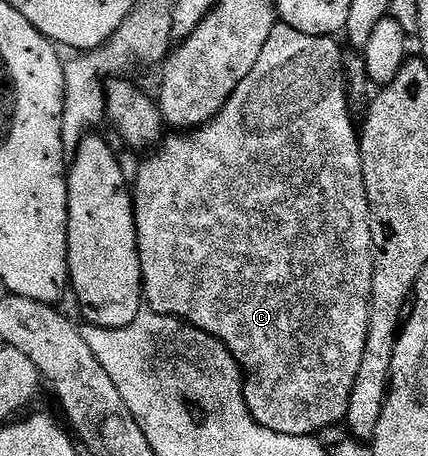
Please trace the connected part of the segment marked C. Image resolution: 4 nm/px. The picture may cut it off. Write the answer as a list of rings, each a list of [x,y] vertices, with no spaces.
[[[283,23],[277,24],[272,30],[266,43],[262,47],[262,53],[258,55],[258,61],[238,83],[238,87],[228,96],[228,101],[211,117],[201,125],[199,129],[191,131],[180,131],[176,137],[165,136],[161,140],[155,151],[149,152],[148,157],[140,165],[140,170],[136,173],[136,185],[134,181],[134,208],[136,211],[136,234],[138,235],[138,247],[140,248],[140,266],[142,267],[142,297],[147,308],[154,313],[164,313],[167,317],[179,317],[181,321],[187,321],[196,329],[201,329],[209,333],[211,337],[216,337],[232,353],[232,358],[240,365],[243,373],[242,390],[244,392],[244,403],[252,418],[262,427],[270,431],[278,431],[282,435],[298,435],[307,437],[309,435],[320,435],[323,429],[328,429],[331,425],[336,425],[345,420],[348,410],[349,393],[353,387],[353,381],[358,373],[358,367],[362,365],[362,355],[365,351],[365,341],[368,338],[368,311],[370,308],[370,298],[372,295],[372,238],[368,232],[368,196],[364,190],[364,173],[362,171],[362,159],[360,158],[360,142],[358,140],[358,129],[352,126],[352,117],[348,114],[348,101],[344,98],[346,81],[342,76],[342,49],[335,45],[332,37],[315,37],[294,31]]]

